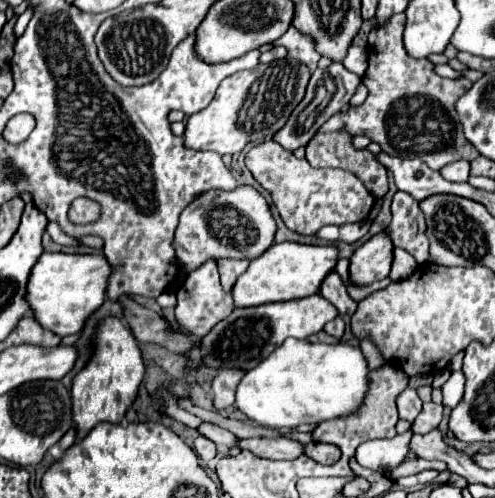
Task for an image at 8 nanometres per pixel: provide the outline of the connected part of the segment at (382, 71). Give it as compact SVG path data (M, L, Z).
M406 14L392 16L386 24L376 24L368 36L368 70L362 76L364 86L370 90L364 104L350 108L346 114L334 114L318 132L348 132L354 136L368 136L372 142L390 156L418 156L432 170L478 156L478 150L462 136L462 124L454 104L464 96L472 82L450 80L434 74L432 62L414 60L402 42Z

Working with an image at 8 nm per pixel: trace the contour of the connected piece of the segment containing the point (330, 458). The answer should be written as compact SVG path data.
M308 442L304 454L312 456L320 464L334 464L340 458L340 448L334 444L320 444L320 442Z

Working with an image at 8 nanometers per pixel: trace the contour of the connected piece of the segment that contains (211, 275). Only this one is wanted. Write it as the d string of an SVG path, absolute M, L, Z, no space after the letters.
M208 260L208 264L200 266L196 272L188 274L184 280L184 298L176 300L176 320L178 324L194 336L202 338L210 328L218 322L228 317L234 310L234 302L231 294L224 292L220 283L220 275L217 262Z

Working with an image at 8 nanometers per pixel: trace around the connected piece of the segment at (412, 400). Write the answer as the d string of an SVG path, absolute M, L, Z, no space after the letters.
M406 388L400 396L398 396L398 412L400 412L400 418L408 420L408 422L414 422L416 416L420 414L422 410L422 400L418 398L416 390L412 388Z

